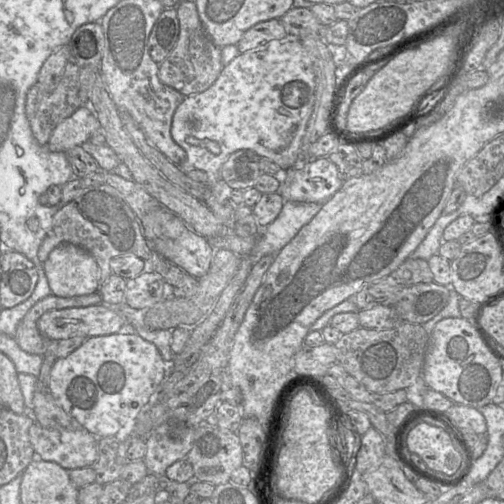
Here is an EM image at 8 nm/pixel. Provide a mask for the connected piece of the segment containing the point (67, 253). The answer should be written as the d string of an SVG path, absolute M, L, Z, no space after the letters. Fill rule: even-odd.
M62 243L43 263L52 294L59 297L88 295L99 291L99 267L87 251Z

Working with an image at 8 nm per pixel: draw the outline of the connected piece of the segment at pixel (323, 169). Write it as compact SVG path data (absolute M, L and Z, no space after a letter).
M320 157L286 170L280 194L285 201L325 203L342 184L337 166L327 157Z

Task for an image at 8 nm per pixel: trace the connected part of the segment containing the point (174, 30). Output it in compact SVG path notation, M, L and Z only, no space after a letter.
M177 6L165 8L154 23L148 39L151 58L160 64L176 45L179 36Z

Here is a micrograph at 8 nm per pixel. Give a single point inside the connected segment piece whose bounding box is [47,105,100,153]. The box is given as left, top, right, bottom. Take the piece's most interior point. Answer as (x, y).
(76, 130)

